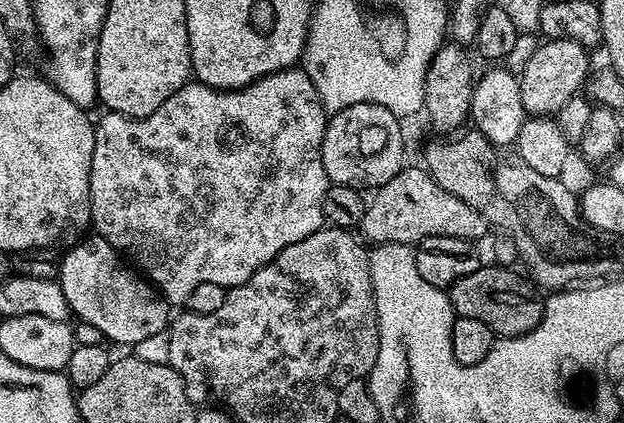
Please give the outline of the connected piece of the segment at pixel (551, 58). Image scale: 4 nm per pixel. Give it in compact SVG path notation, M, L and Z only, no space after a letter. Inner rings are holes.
M545 39L541 41L541 44L530 53L529 60L525 63L525 68L519 71L521 96L523 97L523 105L525 106L526 112L530 116L556 116L557 111L563 109L563 105L567 105L567 101L571 101L571 97L578 94L586 86L591 74L589 55L590 52L582 43L576 43L570 39Z

